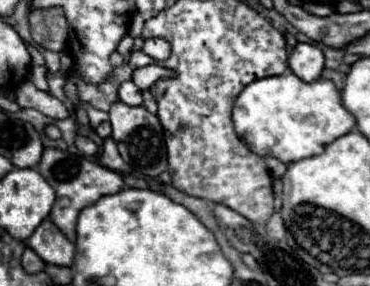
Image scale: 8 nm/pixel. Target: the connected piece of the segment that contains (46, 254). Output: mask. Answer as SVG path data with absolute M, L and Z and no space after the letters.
M43 220L33 236L27 240L29 248L33 248L47 264L71 266L75 256L75 244L65 238L65 234L51 222Z

